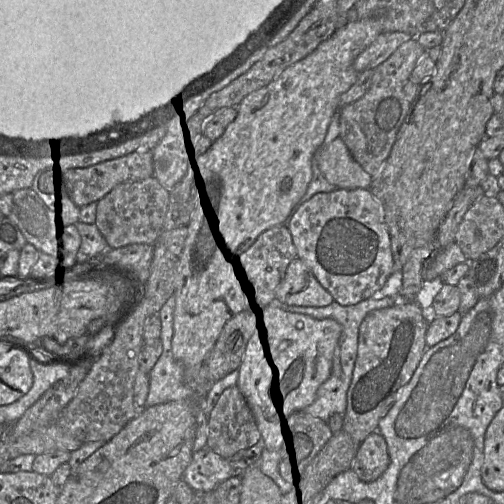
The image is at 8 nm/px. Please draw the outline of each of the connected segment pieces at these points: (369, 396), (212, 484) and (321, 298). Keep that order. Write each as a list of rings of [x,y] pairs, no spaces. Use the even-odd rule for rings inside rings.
[[[400,301],[394,306],[373,310],[362,321],[343,426],[358,445],[377,431],[400,390],[412,378],[427,348],[425,337],[429,321],[427,313],[414,301]]]
[[[206,446],[193,453],[191,462],[181,479],[195,493],[212,492],[220,483],[233,475],[228,459],[219,456]]]
[[[298,257],[288,265],[275,294],[277,305],[326,307],[333,301],[332,296]]]

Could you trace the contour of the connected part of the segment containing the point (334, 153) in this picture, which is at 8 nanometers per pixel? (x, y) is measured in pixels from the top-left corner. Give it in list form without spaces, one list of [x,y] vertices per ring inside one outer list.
[[[341,137],[332,141],[318,162],[326,180],[339,189],[369,189],[372,177],[353,158]]]

